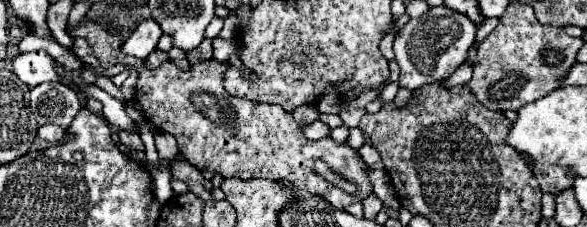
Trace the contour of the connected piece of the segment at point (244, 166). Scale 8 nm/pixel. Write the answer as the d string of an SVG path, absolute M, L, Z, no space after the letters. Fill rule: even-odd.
M82 19L78 27L70 29L70 35L84 37L102 67L124 63L140 69L136 83L136 101L142 105L146 119L170 135L176 137L180 157L202 171L214 171L222 177L238 179L268 179L268 181L290 181L298 189L318 193L336 209L344 209L356 201L362 201L370 191L366 177L366 163L358 151L350 145L334 143L330 137L310 141L298 129L294 117L278 105L250 101L234 97L224 89L224 73L230 67L228 61L204 61L192 65L190 71L178 69L174 63L164 61L158 69L146 69L144 61L128 57L120 51L122 41L108 35L102 25ZM346 179L354 185L352 191L344 191L340 181Z

